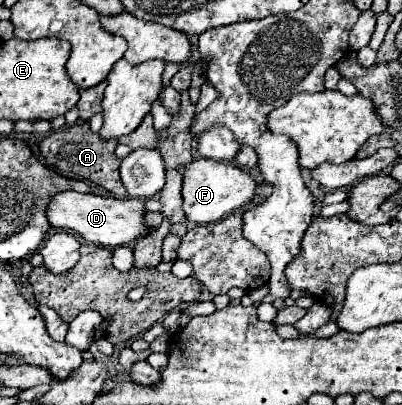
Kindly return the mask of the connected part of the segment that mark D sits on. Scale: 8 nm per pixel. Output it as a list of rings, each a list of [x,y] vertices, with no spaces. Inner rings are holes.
[[[63,191],[51,197],[47,205],[47,221],[55,229],[71,229],[81,235],[87,243],[115,249],[119,245],[129,245],[141,235],[149,233],[149,227],[143,225],[143,201],[141,199],[115,199],[115,197],[99,197],[91,193]]]

